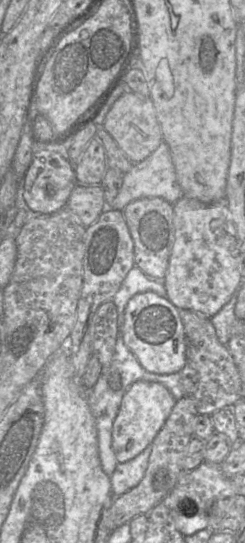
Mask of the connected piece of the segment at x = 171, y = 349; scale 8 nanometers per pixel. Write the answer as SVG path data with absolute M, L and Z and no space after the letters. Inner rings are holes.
M154 292L136 294L128 301L120 334L140 365L150 373L179 373L187 364L185 333L179 309Z

